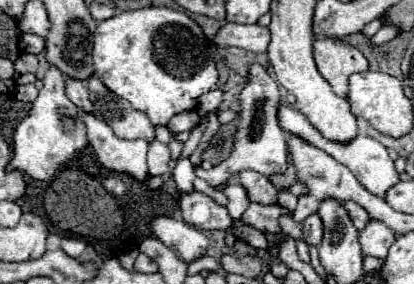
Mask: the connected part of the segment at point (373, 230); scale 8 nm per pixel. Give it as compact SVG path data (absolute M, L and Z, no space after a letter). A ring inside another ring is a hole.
M370 220L370 224L366 224L364 230L360 230L360 244L362 244L362 252L368 256L376 256L376 258L386 258L388 248L392 246L392 242L396 240L394 232L378 222L378 220Z

